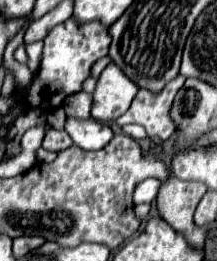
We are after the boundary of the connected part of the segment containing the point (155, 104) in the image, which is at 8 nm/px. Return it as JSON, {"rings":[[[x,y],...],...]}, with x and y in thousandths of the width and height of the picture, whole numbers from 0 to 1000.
{"rings":[[[816,291],[806,307],[788,307],[788,322],[770,322],[770,337],[751,337],[751,352],[696,368],[696,352],[659,352],[641,345],[604,414],[548,444],[530,467],[548,483],[567,475],[650,475],[677,498],[687,529],[742,529],[770,536],[806,490],[797,467],[779,452],[779,414],[797,398],[806,352],[825,345],[825,330],[843,330],[853,299]]]}

